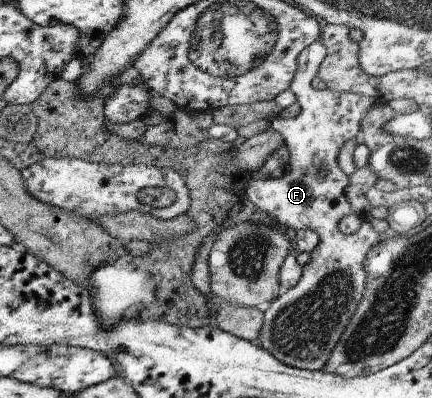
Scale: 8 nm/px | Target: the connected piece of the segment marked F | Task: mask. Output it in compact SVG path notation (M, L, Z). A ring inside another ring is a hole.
M312 41L296 57L296 70L289 84L289 91L296 97L299 111L295 117L275 117L270 122L270 128L282 137L289 156L289 173L277 180L266 183L251 178L245 188L245 197L256 207L259 216L283 224L290 231L311 230L318 237L317 245L309 252L309 259L301 266L301 275L293 288L279 294L262 313L262 326L256 337L256 344L268 351L281 364L299 368L300 370L321 370L325 365L331 350L335 347L341 333L356 310L361 299L365 283L365 270L362 263L365 254L379 240L377 233L370 227L367 218L357 216L361 220L359 229L354 233L344 235L337 230L341 217L352 213L350 203L346 200L344 189L348 184L346 176L337 165L336 155L339 147L347 140L353 140L359 131L362 115L376 102L375 99L338 92L330 88L313 89L311 79L316 75L325 57L325 48L319 41Z

